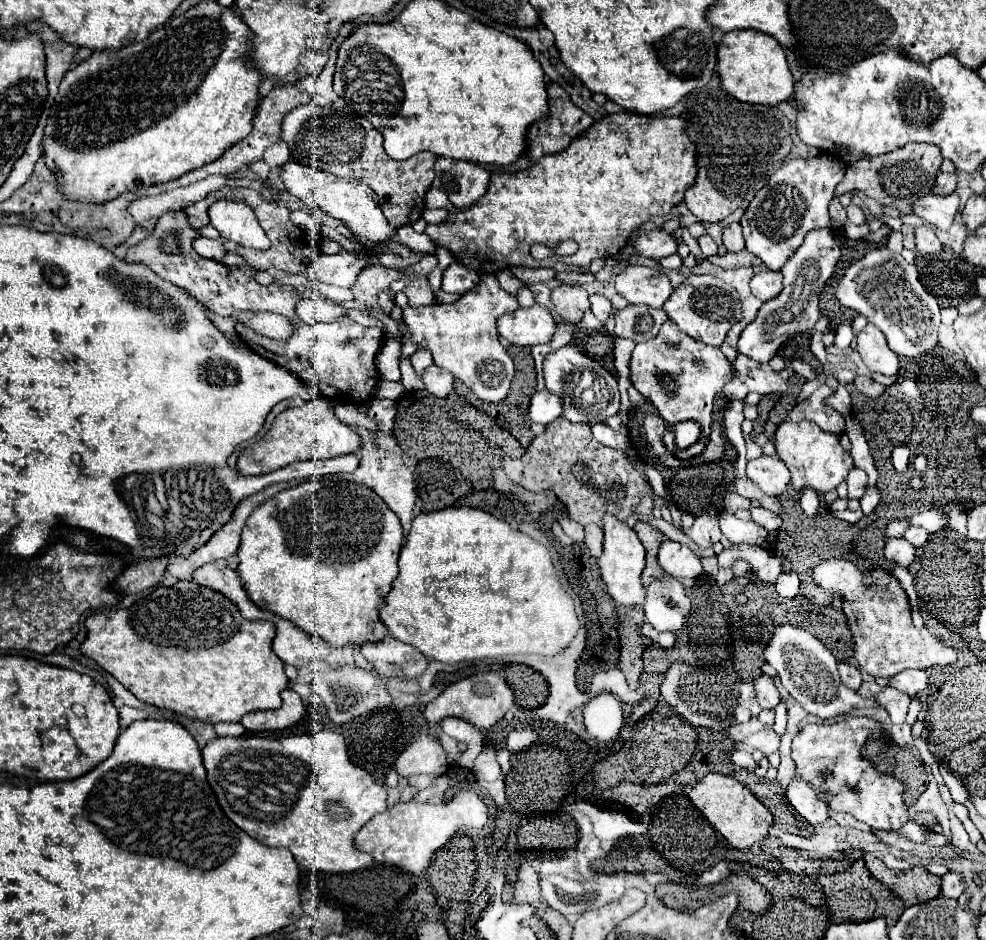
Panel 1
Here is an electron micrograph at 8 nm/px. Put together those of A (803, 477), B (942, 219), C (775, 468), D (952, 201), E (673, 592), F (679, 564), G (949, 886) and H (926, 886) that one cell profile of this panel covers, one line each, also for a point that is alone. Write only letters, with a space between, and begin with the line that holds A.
A
B D
C
E
F
G
H

